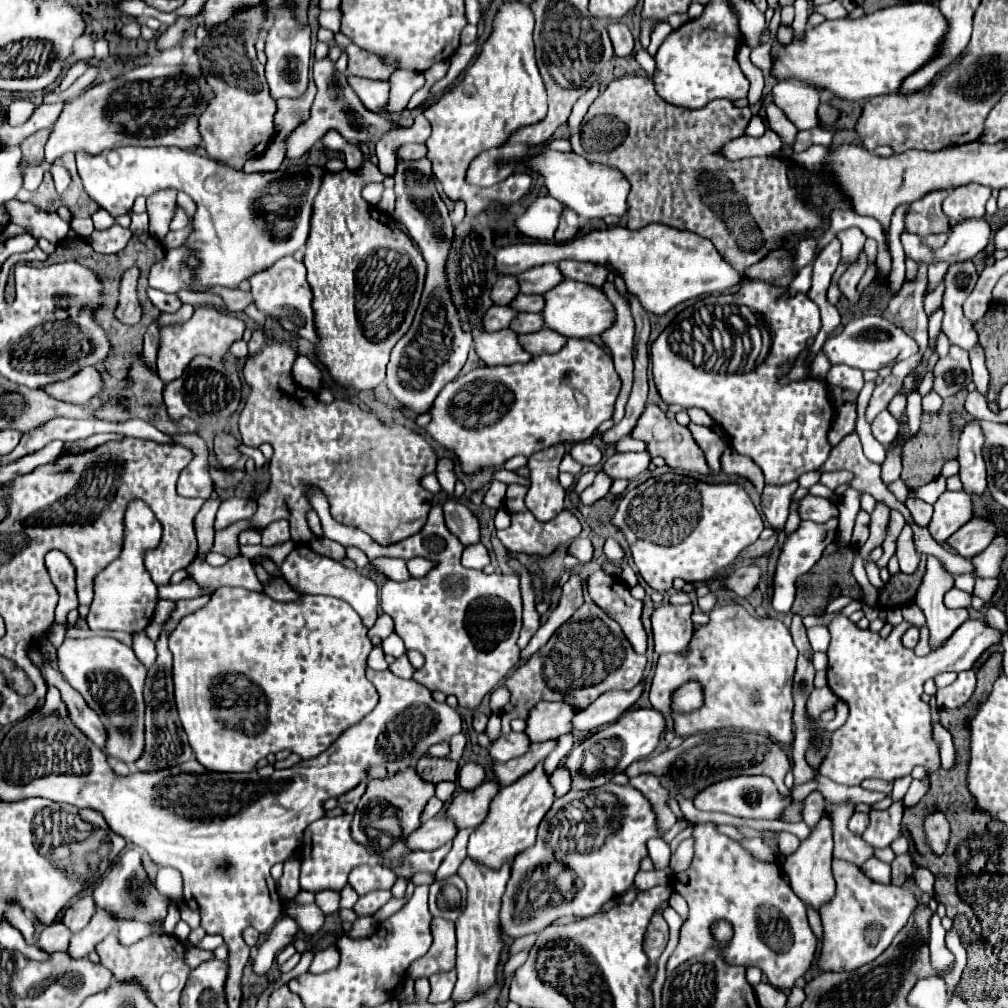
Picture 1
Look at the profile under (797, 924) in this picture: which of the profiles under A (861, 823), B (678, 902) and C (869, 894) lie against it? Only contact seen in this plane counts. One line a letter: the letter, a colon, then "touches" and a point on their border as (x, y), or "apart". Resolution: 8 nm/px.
A: apart
B: touches (686, 904)
C: touches (817, 952)

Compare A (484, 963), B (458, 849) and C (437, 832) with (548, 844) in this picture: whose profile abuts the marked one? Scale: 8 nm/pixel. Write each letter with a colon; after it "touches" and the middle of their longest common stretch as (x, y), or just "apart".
A: touches (501, 898)
B: apart
C: apart

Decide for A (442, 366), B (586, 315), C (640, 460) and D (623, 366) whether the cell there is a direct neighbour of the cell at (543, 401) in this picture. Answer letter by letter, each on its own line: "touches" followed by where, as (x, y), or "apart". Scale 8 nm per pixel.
A: touches (441, 390)
B: touches (578, 338)
C: apart
D: touches (618, 376)

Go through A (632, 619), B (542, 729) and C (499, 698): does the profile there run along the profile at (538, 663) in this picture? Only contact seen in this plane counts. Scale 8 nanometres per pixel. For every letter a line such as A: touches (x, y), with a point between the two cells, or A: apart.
A: touches (617, 623)
B: touches (549, 701)
C: touches (509, 698)

